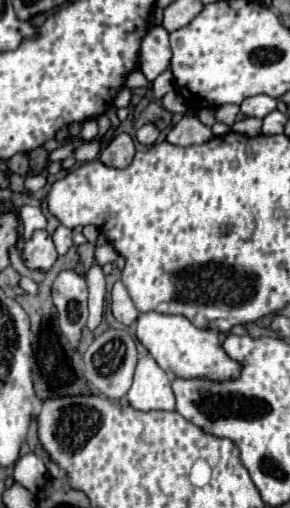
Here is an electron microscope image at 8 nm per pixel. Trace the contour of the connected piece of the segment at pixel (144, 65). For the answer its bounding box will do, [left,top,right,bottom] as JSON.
[139,26,171,82]

